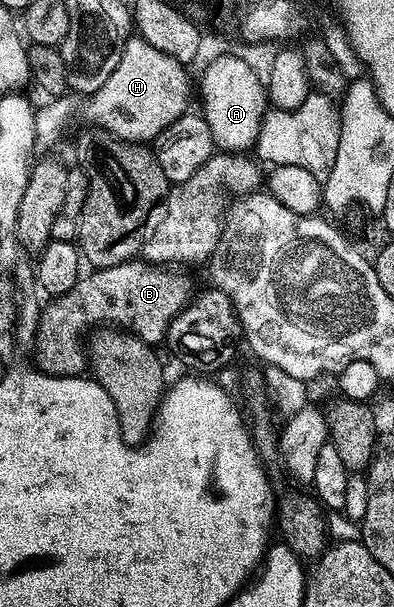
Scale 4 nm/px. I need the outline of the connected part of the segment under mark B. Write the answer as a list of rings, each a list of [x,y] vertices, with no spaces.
[[[141,258],[125,260],[111,268],[100,268],[91,271],[91,276],[83,275],[68,290],[68,294],[51,299],[50,305],[45,305],[41,313],[36,337],[36,364],[47,376],[81,376],[88,368],[88,340],[86,331],[89,328],[97,329],[99,326],[113,326],[118,330],[125,330],[132,337],[143,340],[151,346],[165,341],[170,335],[172,322],[192,299],[190,284],[182,270],[175,270],[170,266],[151,264]]]

